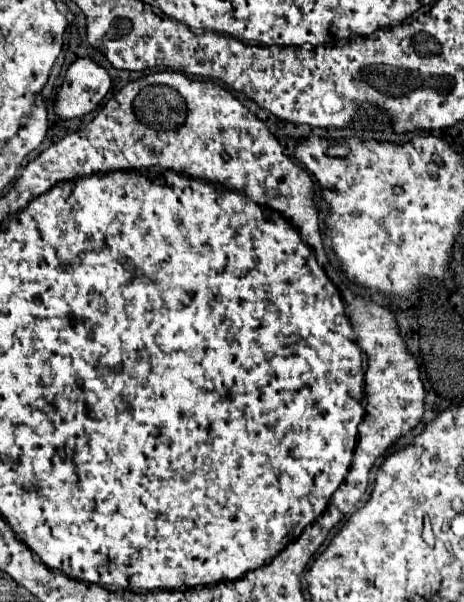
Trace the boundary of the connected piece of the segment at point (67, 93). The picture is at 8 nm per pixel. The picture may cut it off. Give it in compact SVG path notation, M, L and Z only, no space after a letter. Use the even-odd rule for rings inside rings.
M90 57L76 59L58 91L56 113L62 119L82 117L94 111L112 87L108 71Z

